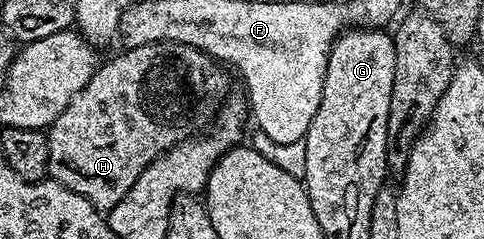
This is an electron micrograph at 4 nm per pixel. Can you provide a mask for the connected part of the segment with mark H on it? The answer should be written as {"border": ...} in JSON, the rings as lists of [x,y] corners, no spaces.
{"border":[[[151,43],[142,47],[130,47],[122,50],[122,52],[122,55],[117,55],[114,59],[107,60],[106,63],[104,60],[98,66],[97,72],[91,77],[91,81],[87,81],[87,85],[74,97],[71,105],[67,105],[67,109],[63,109],[63,113],[59,113],[59,117],[47,129],[49,136],[49,175],[67,189],[71,189],[87,201],[91,201],[91,205],[102,213],[107,213],[115,205],[119,205],[119,201],[123,201],[123,197],[127,197],[131,185],[135,185],[135,181],[139,181],[139,173],[143,173],[143,169],[147,169],[147,165],[154,163],[163,152],[176,147],[184,139],[194,138],[200,132],[197,131],[200,127],[206,126],[205,128],[208,128],[218,118],[223,107],[223,101],[228,100],[231,95],[229,92],[229,75],[224,71],[226,68],[220,62],[215,61],[207,52],[203,52],[191,44]]]}

